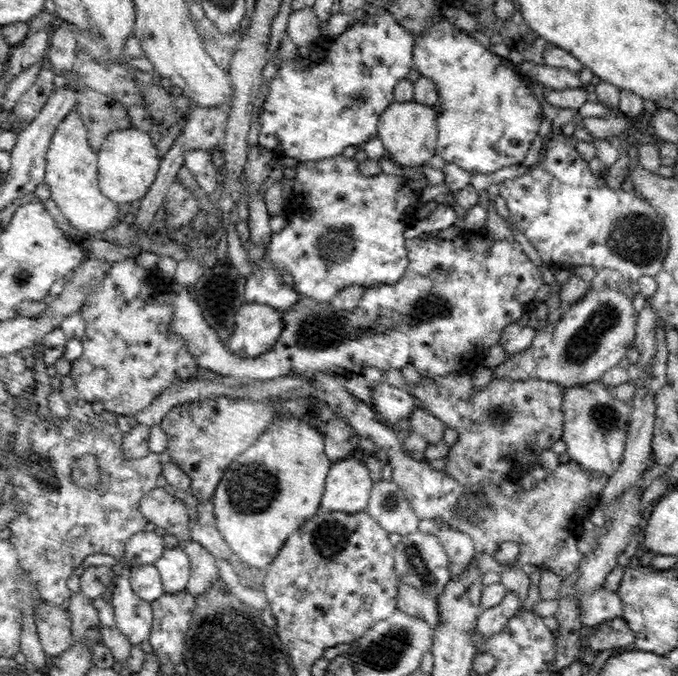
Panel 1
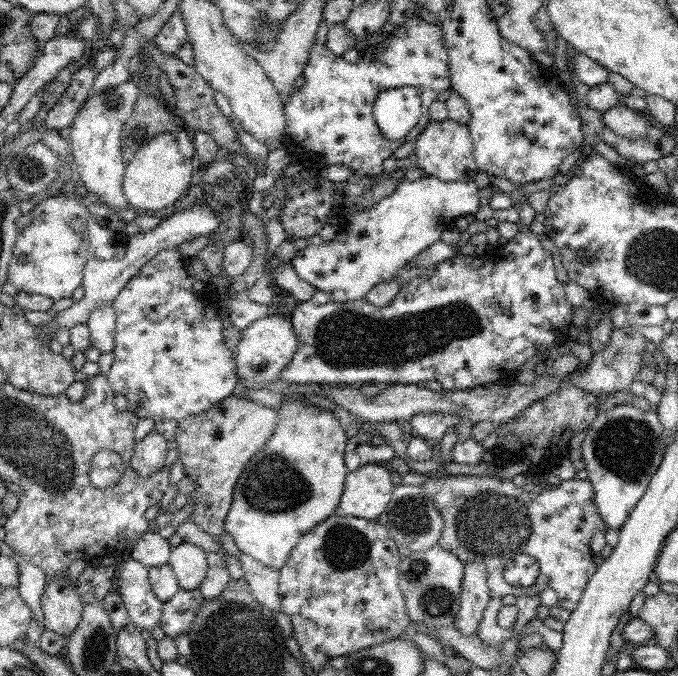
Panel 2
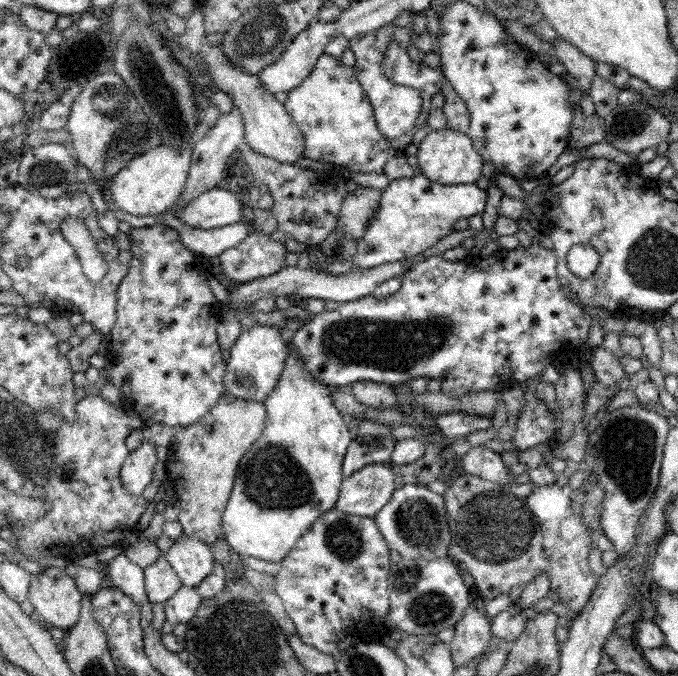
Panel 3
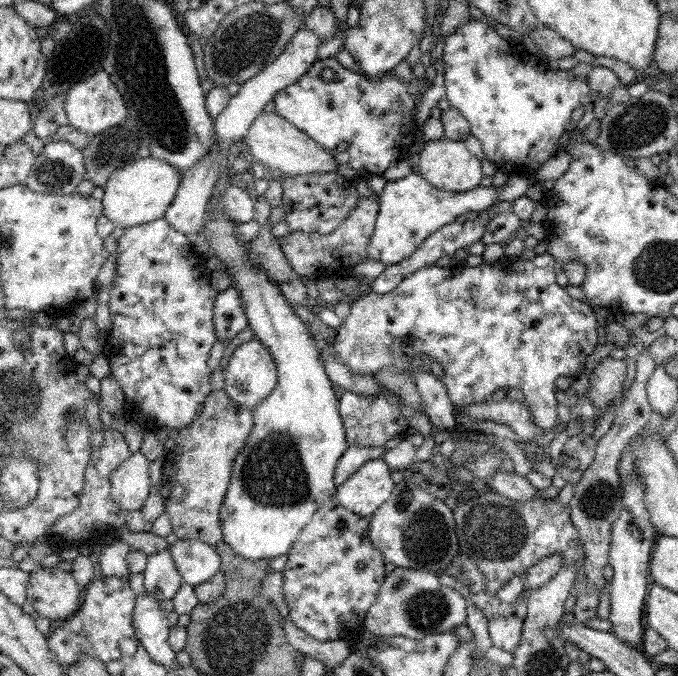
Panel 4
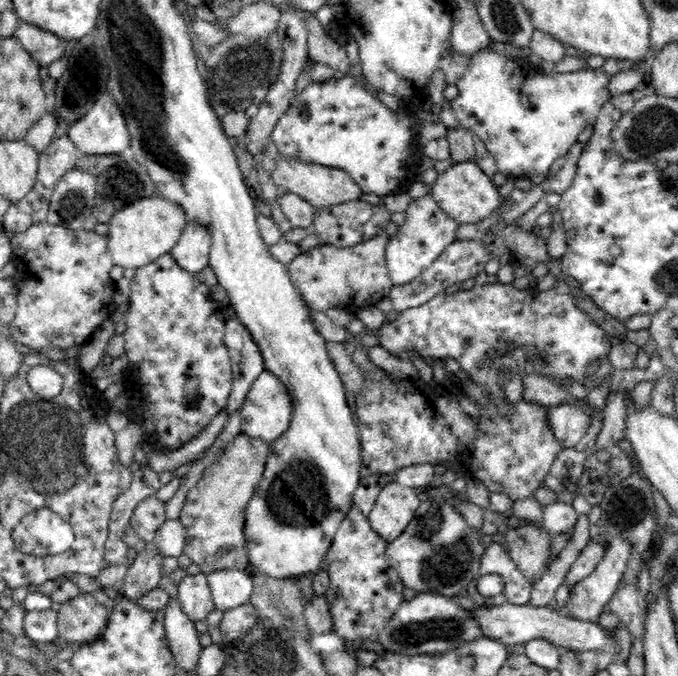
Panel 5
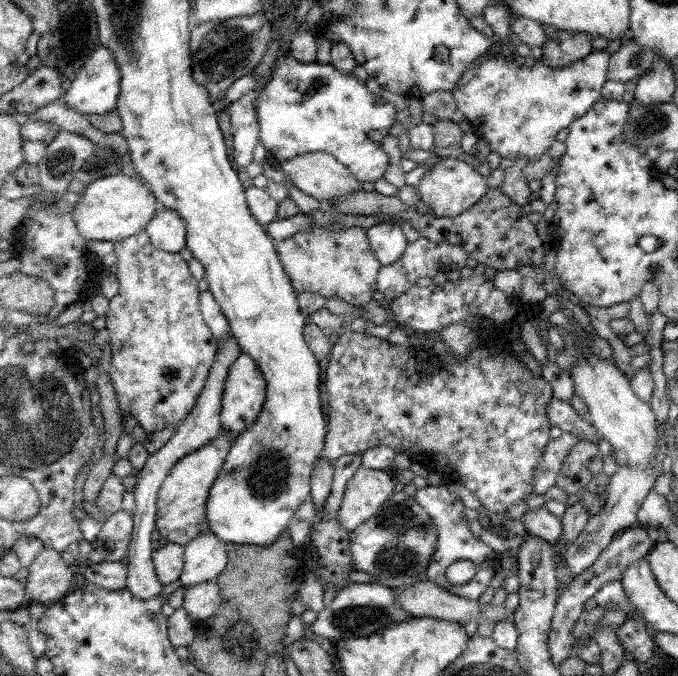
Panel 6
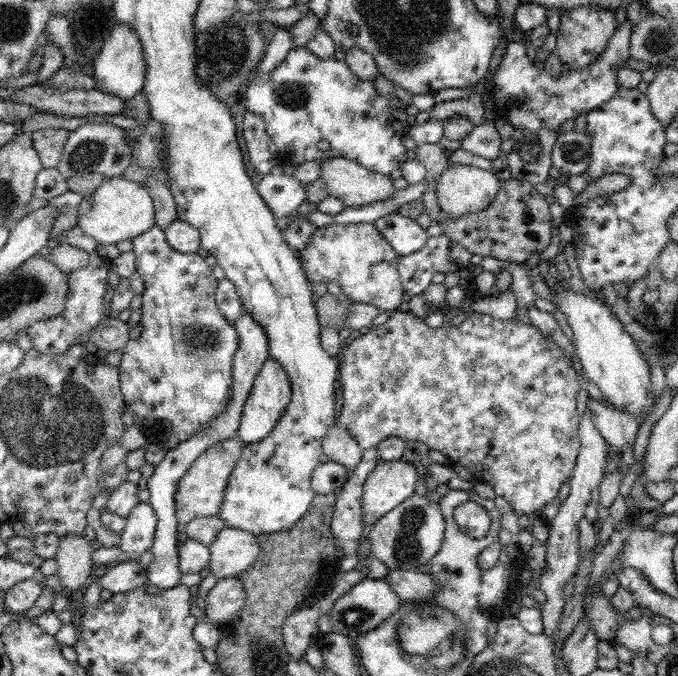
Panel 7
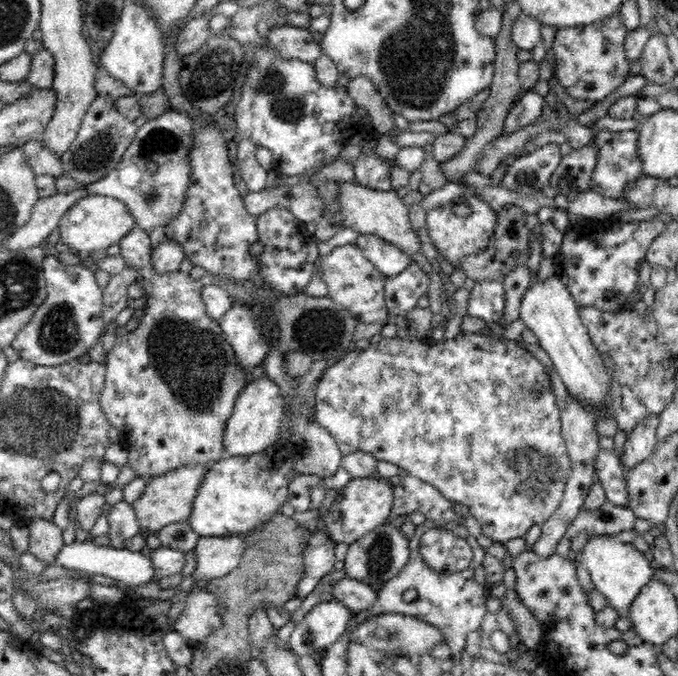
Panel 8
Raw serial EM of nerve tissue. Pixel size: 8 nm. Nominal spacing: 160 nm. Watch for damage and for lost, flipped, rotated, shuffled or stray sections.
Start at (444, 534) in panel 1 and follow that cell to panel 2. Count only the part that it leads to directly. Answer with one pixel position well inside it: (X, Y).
(475, 594)

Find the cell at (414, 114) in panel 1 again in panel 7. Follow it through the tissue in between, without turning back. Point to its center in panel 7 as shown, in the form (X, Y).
(463, 191)

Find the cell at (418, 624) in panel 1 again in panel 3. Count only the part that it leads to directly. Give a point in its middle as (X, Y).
(377, 675)

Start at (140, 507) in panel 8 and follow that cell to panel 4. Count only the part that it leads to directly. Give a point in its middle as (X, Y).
(197, 475)

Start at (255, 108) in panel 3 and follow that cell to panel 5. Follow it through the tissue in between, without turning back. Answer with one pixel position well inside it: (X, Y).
(322, 187)

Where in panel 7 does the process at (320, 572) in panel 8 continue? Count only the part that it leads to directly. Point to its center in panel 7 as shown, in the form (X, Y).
(348, 519)

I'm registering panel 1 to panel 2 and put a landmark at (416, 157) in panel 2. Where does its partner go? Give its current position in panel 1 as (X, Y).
(381, 146)

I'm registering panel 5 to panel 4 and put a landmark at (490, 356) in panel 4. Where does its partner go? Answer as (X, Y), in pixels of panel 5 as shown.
(511, 369)

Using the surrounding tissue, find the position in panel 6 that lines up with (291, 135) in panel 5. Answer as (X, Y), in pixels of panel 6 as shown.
(281, 112)

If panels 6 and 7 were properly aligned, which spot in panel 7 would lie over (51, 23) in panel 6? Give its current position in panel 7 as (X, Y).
(66, 20)

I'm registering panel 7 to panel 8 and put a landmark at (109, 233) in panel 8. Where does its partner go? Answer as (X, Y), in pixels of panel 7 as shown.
(117, 230)

